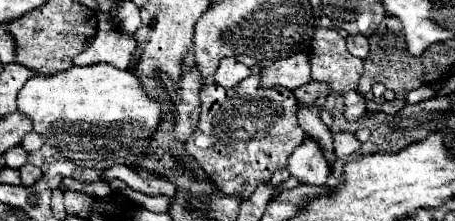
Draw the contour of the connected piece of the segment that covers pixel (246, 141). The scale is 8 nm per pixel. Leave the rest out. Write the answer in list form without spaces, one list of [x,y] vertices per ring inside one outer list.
[[[259,75],[243,79],[231,89],[205,83],[201,89],[201,117],[197,131],[185,149],[209,175],[219,191],[247,201],[261,183],[269,183],[273,171],[287,165],[287,157],[305,141],[297,125],[297,99],[285,87],[259,89]]]

